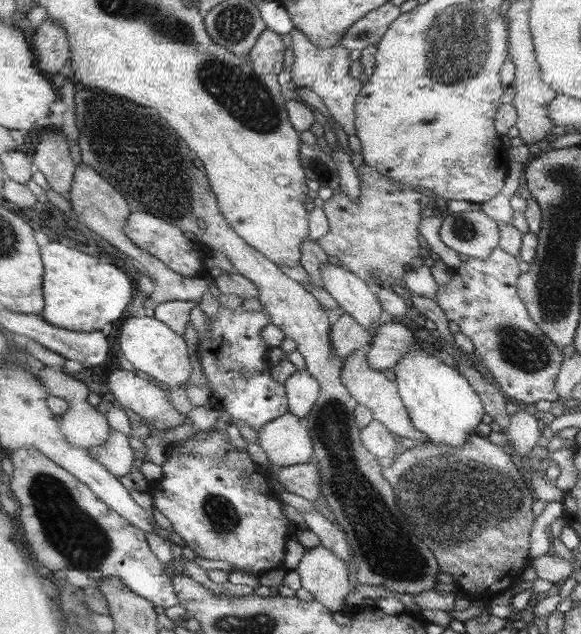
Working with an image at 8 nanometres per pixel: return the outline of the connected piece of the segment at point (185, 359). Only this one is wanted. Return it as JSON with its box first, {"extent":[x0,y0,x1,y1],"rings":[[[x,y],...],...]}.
{"extent":[119,316,192,387],"rings":[[[156,316],[129,317],[121,328],[119,349],[140,374],[165,387],[186,384],[192,375],[192,359],[188,343],[182,335],[168,327]]]}

